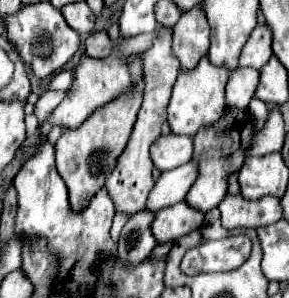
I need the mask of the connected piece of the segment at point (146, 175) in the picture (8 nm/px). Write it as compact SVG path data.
M157 26L157 30L159 30L159 36L153 38L151 48L143 54L145 92L143 92L143 104L137 114L137 122L133 126L133 134L129 138L125 152L117 160L113 174L109 174L109 178L105 180L105 188L109 190L109 196L113 198L117 212L125 212L129 216L145 208L147 196L153 188L153 176L151 176L153 162L149 158L149 148L155 142L155 138L161 134L161 124L167 120L167 104L171 98L171 88L181 70L181 64L171 50L171 30L163 26Z

